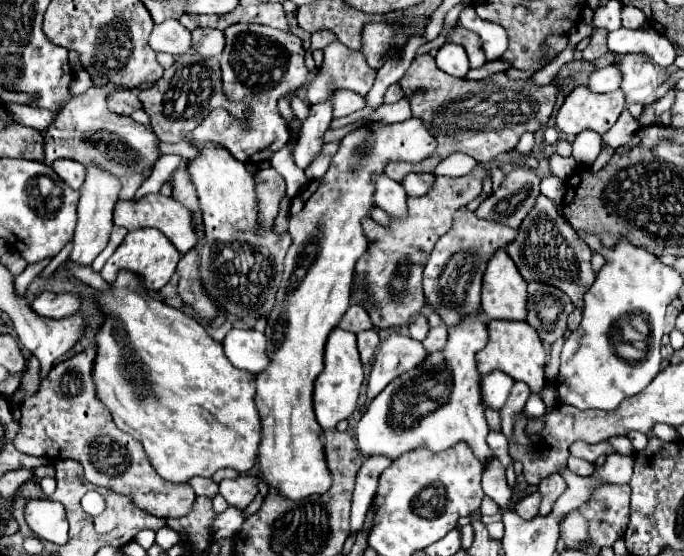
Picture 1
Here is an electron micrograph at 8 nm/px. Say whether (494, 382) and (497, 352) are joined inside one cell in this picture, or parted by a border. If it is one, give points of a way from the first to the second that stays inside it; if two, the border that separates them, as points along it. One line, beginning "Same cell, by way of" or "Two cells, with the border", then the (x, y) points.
Two cells, with the border (482, 376), (489, 375), (489, 373), (493, 371), (502, 371), (503, 373), (505, 373), (505, 375), (509, 375), (509, 377), (516, 382)

